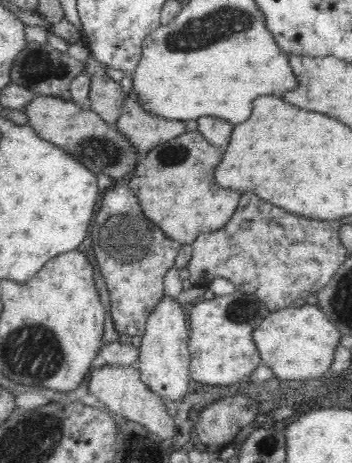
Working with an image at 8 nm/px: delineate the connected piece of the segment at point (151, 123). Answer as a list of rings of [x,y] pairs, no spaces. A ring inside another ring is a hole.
[[[130,92],[123,102],[121,117],[115,124],[116,131],[134,145],[137,155],[145,155],[156,145],[169,141],[185,133],[185,123],[178,120],[165,120],[147,114]]]

